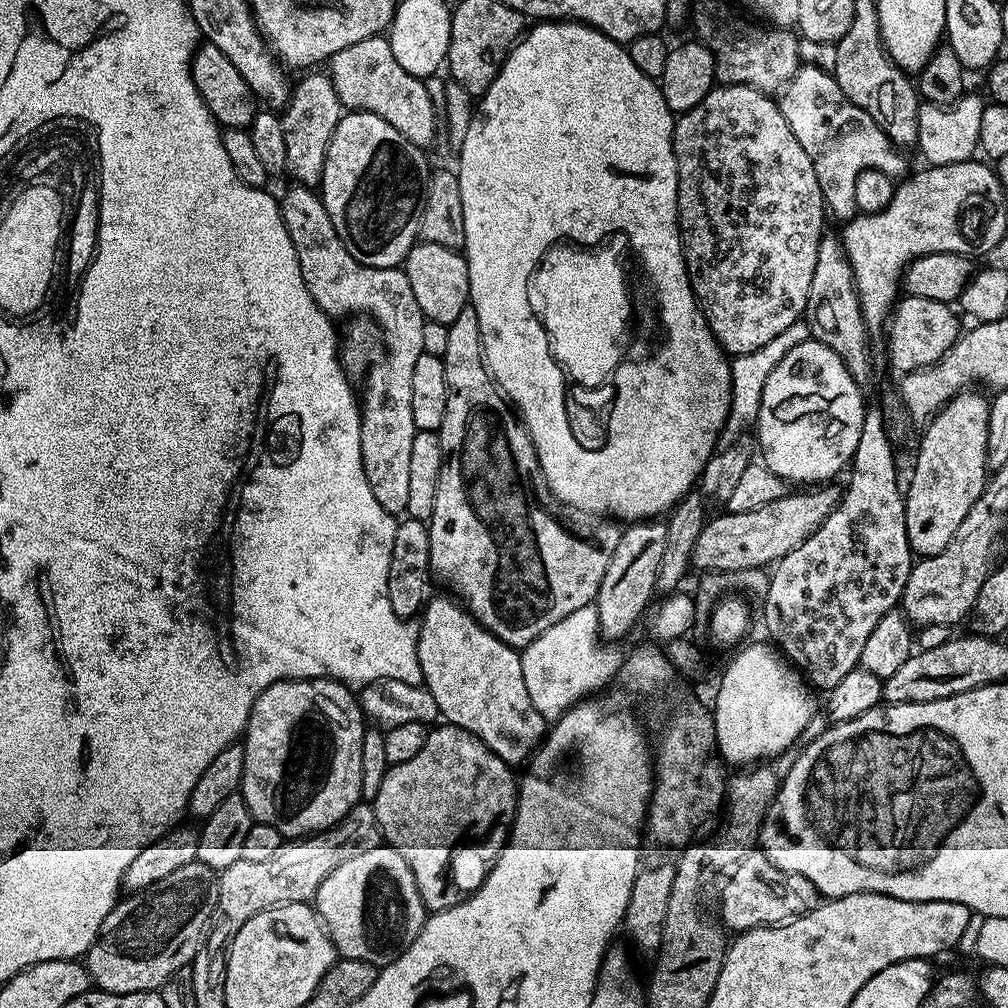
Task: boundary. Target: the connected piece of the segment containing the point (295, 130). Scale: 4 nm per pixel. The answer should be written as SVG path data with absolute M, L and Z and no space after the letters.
M316 70L301 76L304 77L297 84L295 81L282 112L282 130L286 134L286 162L288 163L286 172L289 177L292 175L296 179L293 181L297 185L316 190L320 187L320 179L326 166L326 150L340 121L342 107L329 75Z

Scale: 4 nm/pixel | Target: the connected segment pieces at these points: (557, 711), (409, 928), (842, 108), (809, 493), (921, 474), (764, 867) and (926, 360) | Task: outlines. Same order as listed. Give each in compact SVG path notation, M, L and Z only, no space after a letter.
M592 604L582 606L582 610L574 610L566 614L554 626L550 626L541 636L534 638L520 652L520 661L522 662L522 678L528 687L530 702L544 715L545 721L555 722L568 709L580 703L581 700L591 697L595 688L600 688L608 679L619 671L621 664L624 663L625 653L619 652L619 647L608 646L612 648L603 648L601 637L598 635L600 623L598 614Z
M387 846L371 848L362 854L354 854L354 858L346 858L346 862L342 862L342 866L338 866L334 870L330 870L330 874L321 882L314 897L314 907L320 913L320 919L324 921L328 935L332 938L332 945L336 947L337 953L345 960L364 960L368 964L383 966L389 964L390 961L396 959L401 951L408 947L413 936L420 931L420 927L424 925L426 919L426 909L418 886L414 882L414 874L410 870L410 866L406 866L406 858L402 858L402 854L398 854L398 850Z
M801 65L778 103L795 138L814 163L819 189L827 211L847 222L857 215L854 186L864 171L878 171L889 178L905 175L905 153L890 143L888 136L864 110L854 106L837 84L835 75L816 66Z
M836 486L792 490L774 502L766 502L766 506L758 506L758 510L746 510L746 514L721 511L721 516L713 520L711 517L698 534L698 542L694 542L692 550L691 567L707 573L751 568L764 570L775 565L776 561L790 554L790 550L802 546L802 542L806 542L806 538L810 538L810 534L814 534L814 530L818 530L828 515L838 507L842 492L839 487L832 487Z
M965 390L944 405L923 429L912 485L904 492L906 538L917 557L942 553L957 533L966 514L983 494L990 479L988 466L989 401L987 397Z
M763 850L746 852L724 882L720 888L718 920L725 929L733 928L736 934L749 932L752 928L785 923L805 912L811 912L818 900L818 893L810 881L801 876L793 879L789 873L774 866Z
M901 295L886 325L888 360L897 368L897 373L922 370L938 362L938 358L942 358L942 354L946 354L946 350L954 346L961 334L962 325L959 319L961 320L961 317L952 304L934 302L934 298Z

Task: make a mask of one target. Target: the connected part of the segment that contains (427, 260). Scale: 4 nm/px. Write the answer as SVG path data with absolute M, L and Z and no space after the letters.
M417 242L409 250L402 267L406 278L410 278L410 290L414 290L414 299L425 321L449 325L464 308L469 307L468 261L457 249Z

